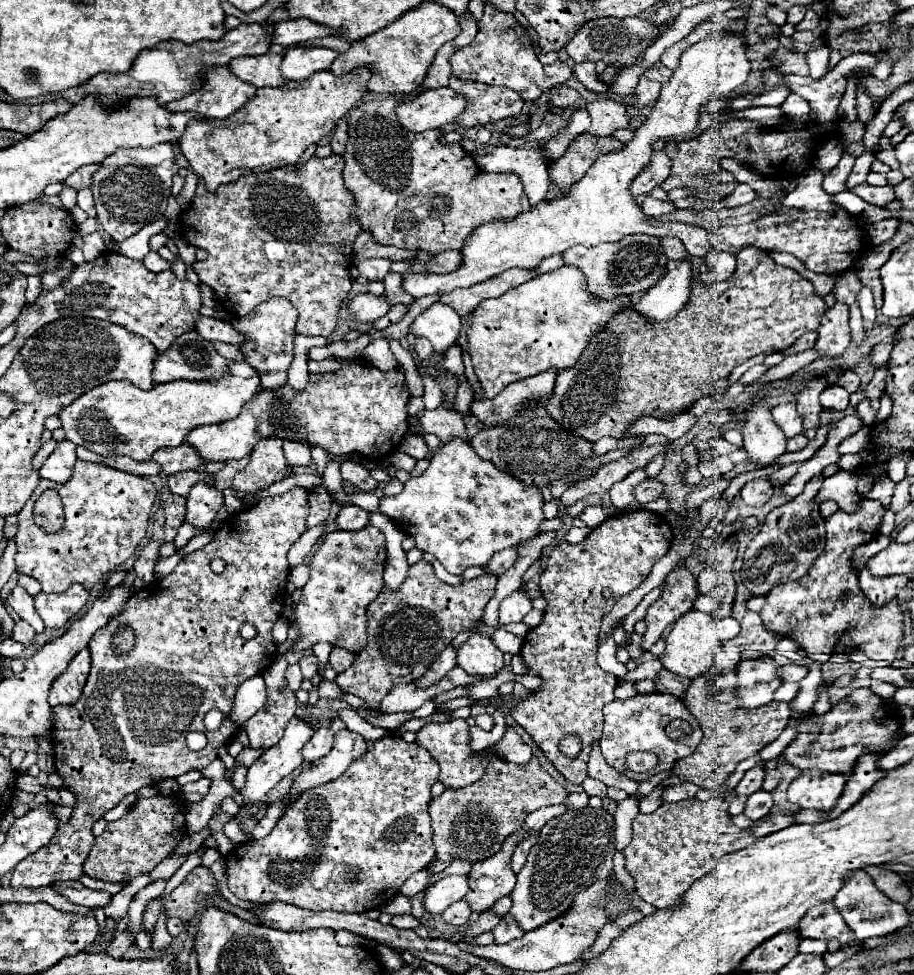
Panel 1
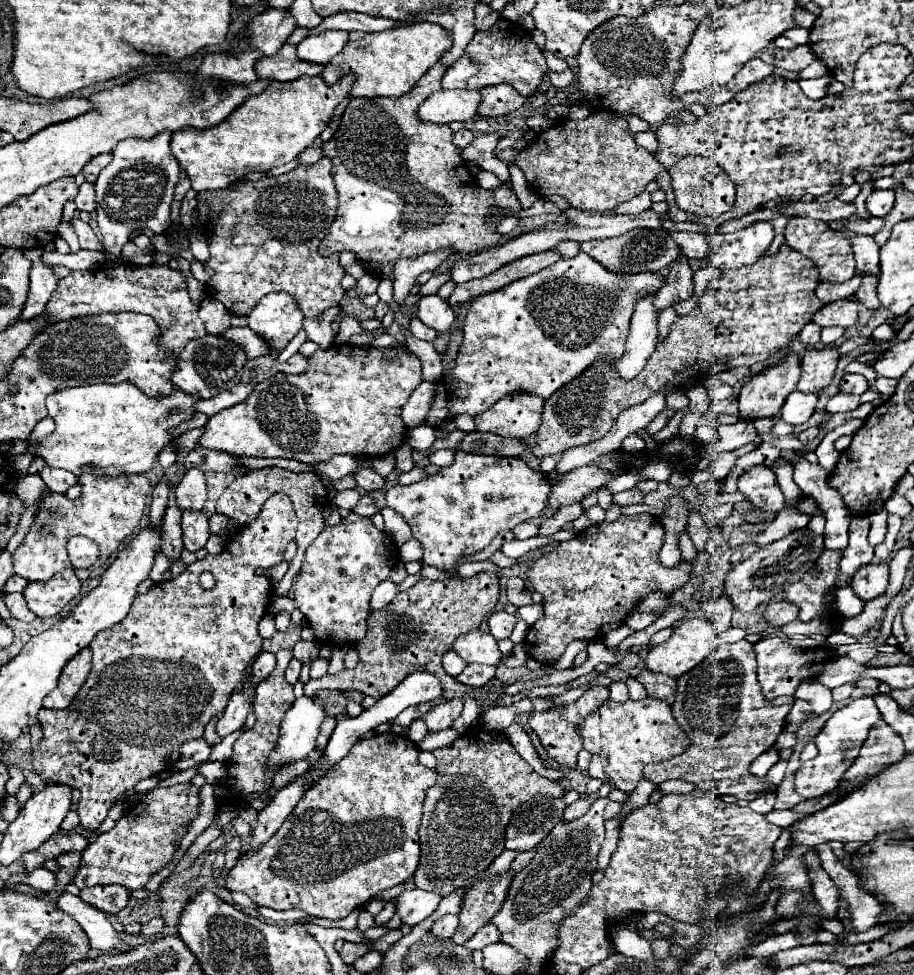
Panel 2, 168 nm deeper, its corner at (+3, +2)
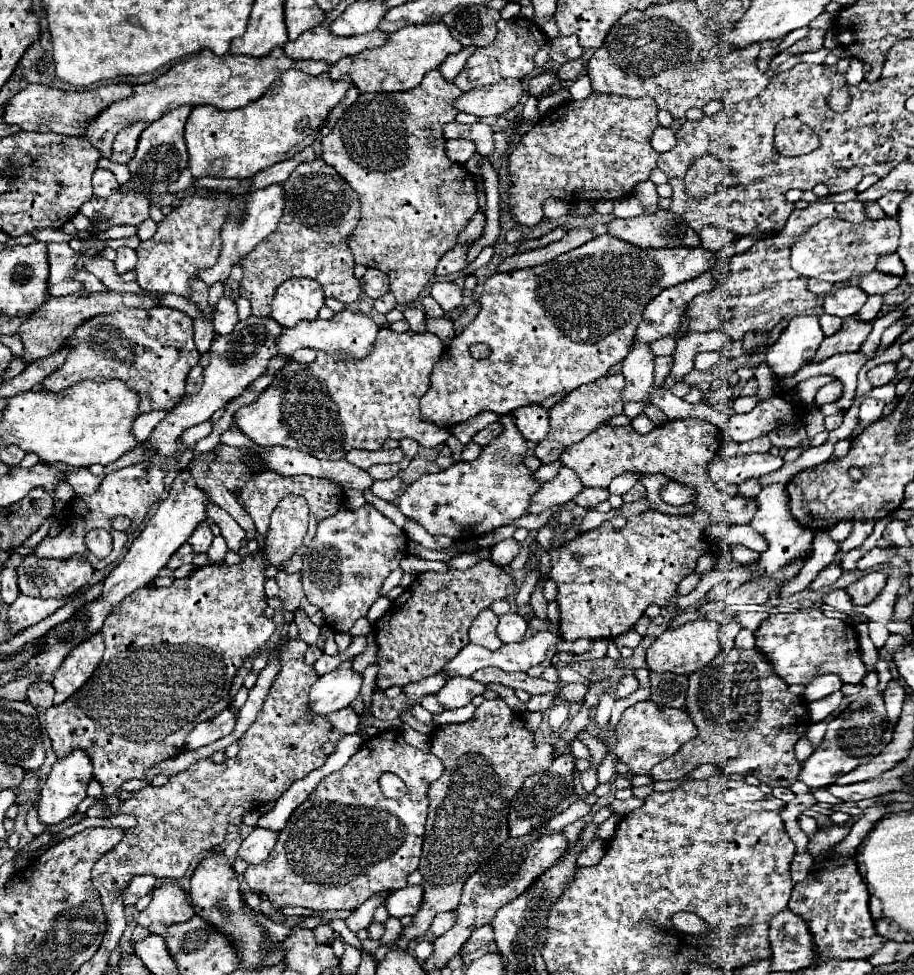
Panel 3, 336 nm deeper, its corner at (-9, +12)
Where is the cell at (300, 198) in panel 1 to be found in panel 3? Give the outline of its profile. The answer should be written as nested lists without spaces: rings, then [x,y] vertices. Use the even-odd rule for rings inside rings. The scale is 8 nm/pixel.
[[[323,159],[301,163],[283,183],[285,209],[277,229],[241,259],[243,277],[239,295],[251,301],[255,317],[267,317],[275,289],[291,277],[315,279],[327,297],[351,305],[361,295],[361,281],[353,275],[353,255],[345,247],[345,235],[357,225],[359,199],[347,181]]]

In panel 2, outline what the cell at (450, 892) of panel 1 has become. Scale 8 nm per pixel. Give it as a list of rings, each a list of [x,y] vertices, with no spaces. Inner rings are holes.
[[[403,891],[399,897],[395,897],[395,913],[401,917],[401,921],[409,927],[421,923],[427,919],[439,905],[441,895],[433,891]]]

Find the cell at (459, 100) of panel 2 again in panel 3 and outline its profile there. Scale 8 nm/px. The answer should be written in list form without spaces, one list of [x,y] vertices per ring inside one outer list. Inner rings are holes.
[[[505,79],[495,85],[477,87],[463,93],[453,101],[457,111],[471,113],[477,117],[499,117],[517,105],[523,95],[523,85],[519,79]]]

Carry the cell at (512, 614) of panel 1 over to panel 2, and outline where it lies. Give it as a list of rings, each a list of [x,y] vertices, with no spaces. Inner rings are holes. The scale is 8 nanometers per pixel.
[[[505,611],[493,613],[493,615],[489,617],[489,633],[491,633],[497,641],[507,639],[507,637],[511,637],[515,623],[517,623],[517,619],[515,619],[513,615],[505,613]]]

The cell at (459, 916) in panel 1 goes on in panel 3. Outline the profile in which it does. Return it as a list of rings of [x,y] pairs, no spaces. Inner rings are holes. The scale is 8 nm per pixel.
[[[455,911],[441,913],[441,915],[435,917],[435,921],[433,921],[433,925],[431,925],[431,933],[433,933],[435,937],[443,935],[443,933],[447,933],[447,931],[455,925],[455,921],[457,921],[457,913],[455,913]]]

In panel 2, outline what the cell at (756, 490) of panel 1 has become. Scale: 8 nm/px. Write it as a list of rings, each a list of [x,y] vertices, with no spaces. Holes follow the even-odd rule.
[[[757,465],[747,469],[739,481],[737,487],[743,495],[747,495],[755,509],[767,511],[767,513],[779,513],[785,507],[783,493],[779,489],[775,473],[767,465]]]

